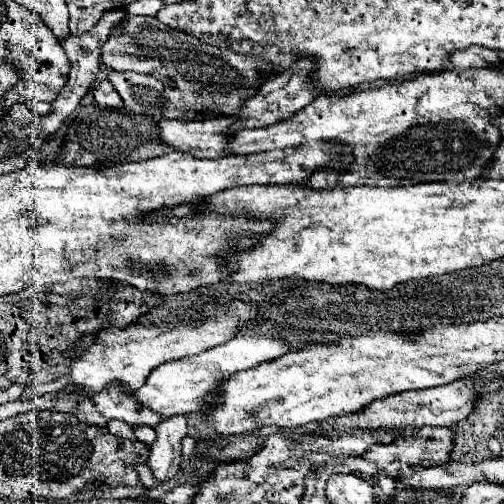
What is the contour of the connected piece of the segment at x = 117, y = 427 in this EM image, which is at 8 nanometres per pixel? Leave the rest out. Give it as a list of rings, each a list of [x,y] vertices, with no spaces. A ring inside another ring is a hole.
[[[110,422],[108,430],[110,430],[110,434],[120,436],[120,438],[128,438],[128,440],[136,438],[136,436],[134,436],[134,430],[132,430],[126,422]]]

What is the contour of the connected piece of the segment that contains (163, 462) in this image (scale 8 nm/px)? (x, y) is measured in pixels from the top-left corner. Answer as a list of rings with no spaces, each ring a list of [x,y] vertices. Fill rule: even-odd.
[[[172,416],[156,426],[156,440],[150,446],[148,466],[158,480],[158,484],[164,484],[172,480],[182,462],[182,444],[180,440],[188,434],[186,418],[184,416]]]

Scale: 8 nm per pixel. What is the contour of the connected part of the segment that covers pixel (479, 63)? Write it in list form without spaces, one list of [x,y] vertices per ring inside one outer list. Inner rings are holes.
[[[470,46],[466,50],[456,50],[448,56],[454,68],[488,68],[498,66],[500,58],[496,50],[486,50],[482,46]]]

